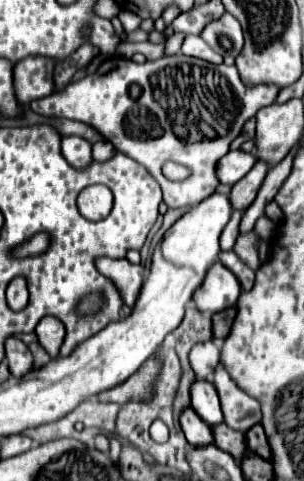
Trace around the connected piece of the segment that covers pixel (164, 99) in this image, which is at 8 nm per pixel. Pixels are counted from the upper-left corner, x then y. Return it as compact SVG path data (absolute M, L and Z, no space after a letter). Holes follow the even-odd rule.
M183 54L165 56L161 60L143 62L143 64L137 64L133 60L119 58L119 56L109 56L103 60L97 72L85 76L79 82L71 82L63 92L31 102L31 110L43 116L65 116L65 118L79 120L83 124L93 126L119 152L143 164L157 178L157 182L163 188L163 202L169 208L181 208L181 206L195 206L213 194L213 190L219 184L215 176L217 160L229 152L229 144L233 142L235 136L239 136L243 124L249 118L253 118L259 108L273 104L277 94L279 94L279 88L275 86L261 84L255 88L247 88L241 82L235 66L227 66L227 64L217 66L217 64L183 56ZM167 160L187 166L191 170L189 178L181 182L167 180L161 172Z

